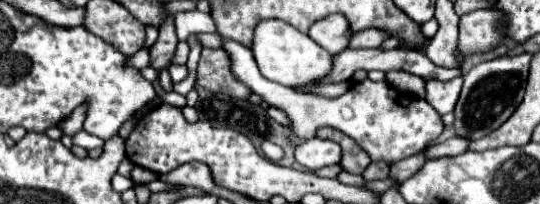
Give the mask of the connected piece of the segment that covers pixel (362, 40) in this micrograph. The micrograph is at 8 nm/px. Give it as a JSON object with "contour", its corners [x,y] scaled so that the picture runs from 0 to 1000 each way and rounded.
{"contour":[[[683,132],[683,142],[672,142],[672,152],[661,152],[650,191],[650,221],[646,230],[657,230],[657,240],[676,240],[676,230],[706,230],[706,211],[713,191],[720,191],[724,162],[720,152],[709,152],[709,142],[694,142],[694,132]]]}

